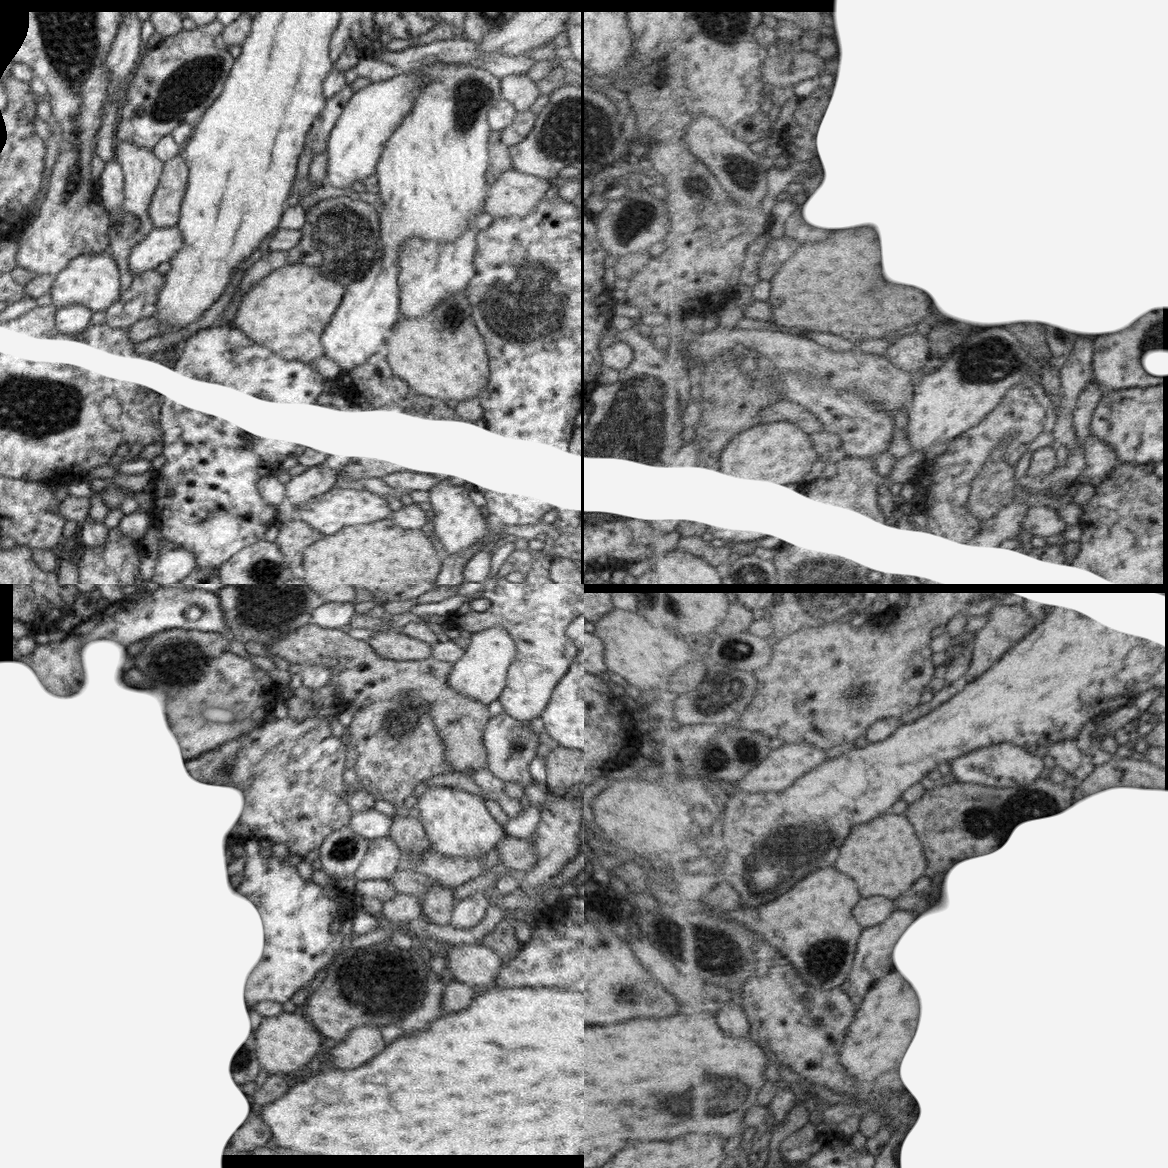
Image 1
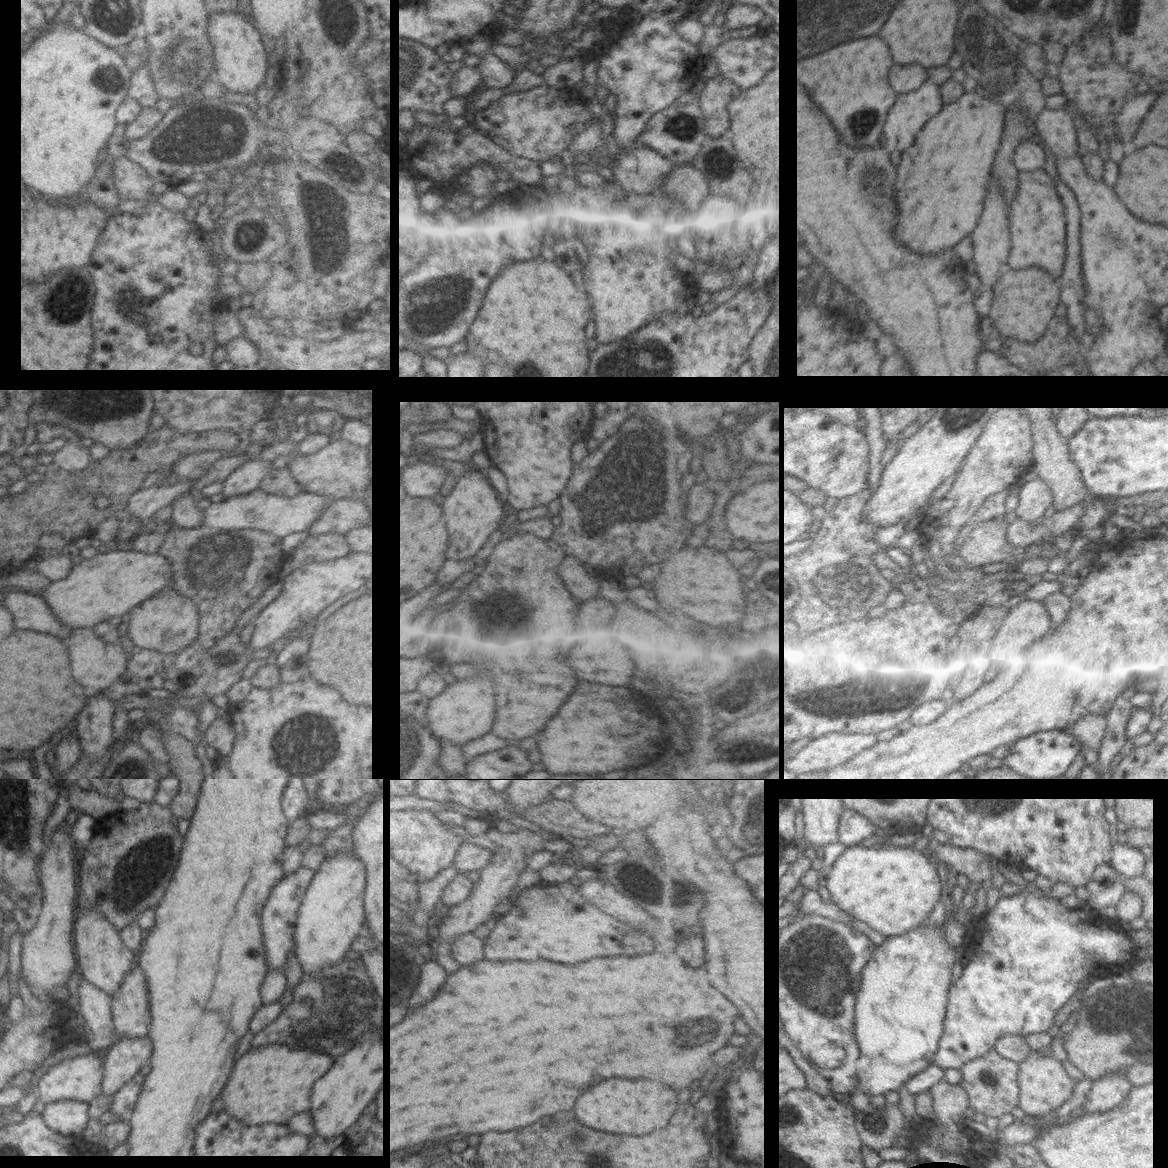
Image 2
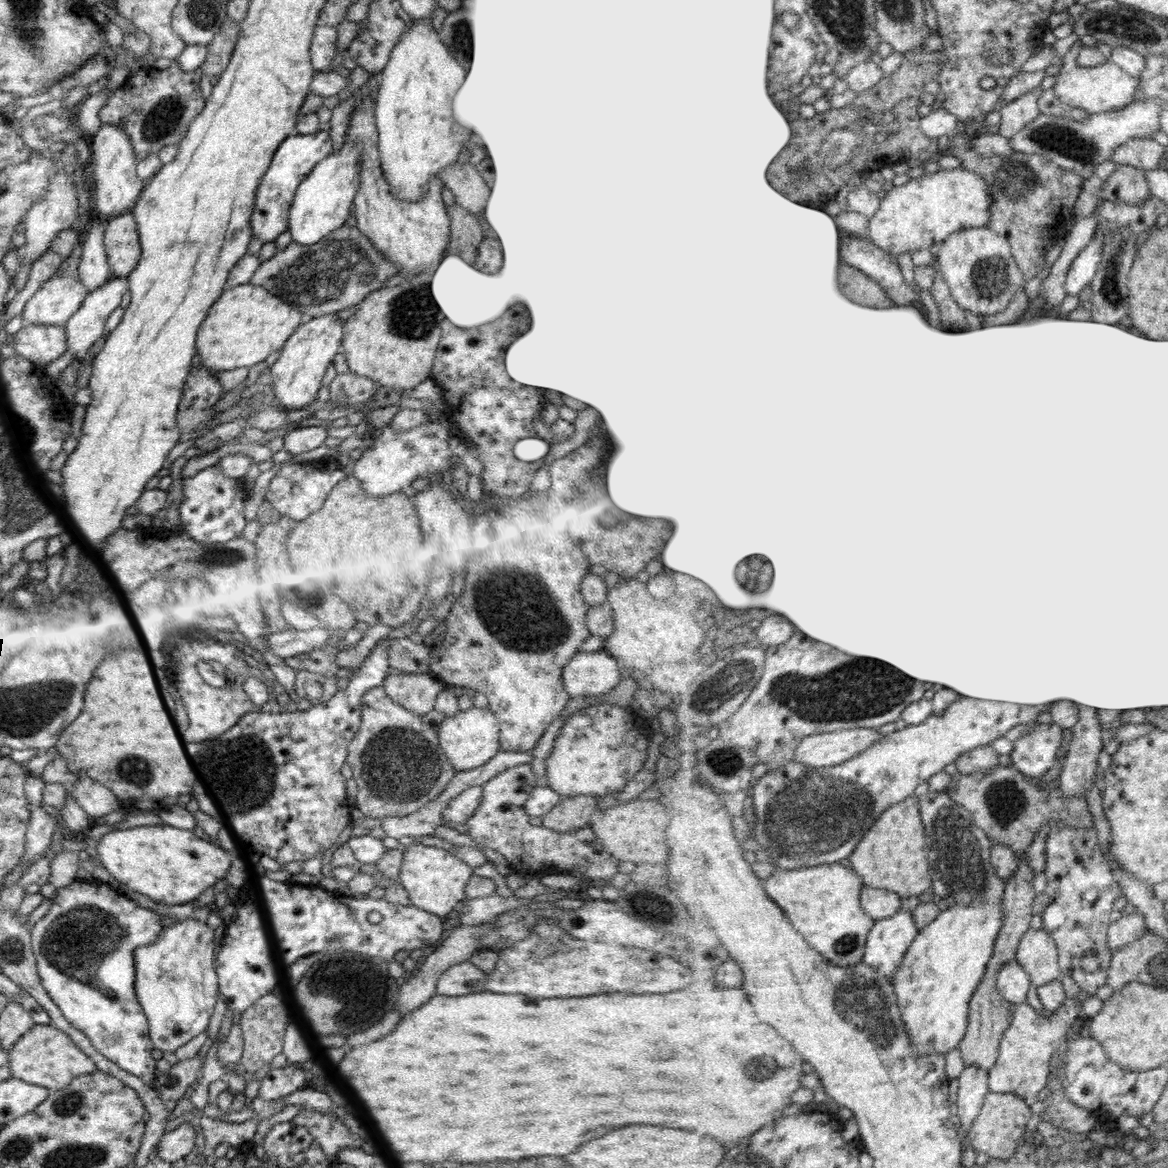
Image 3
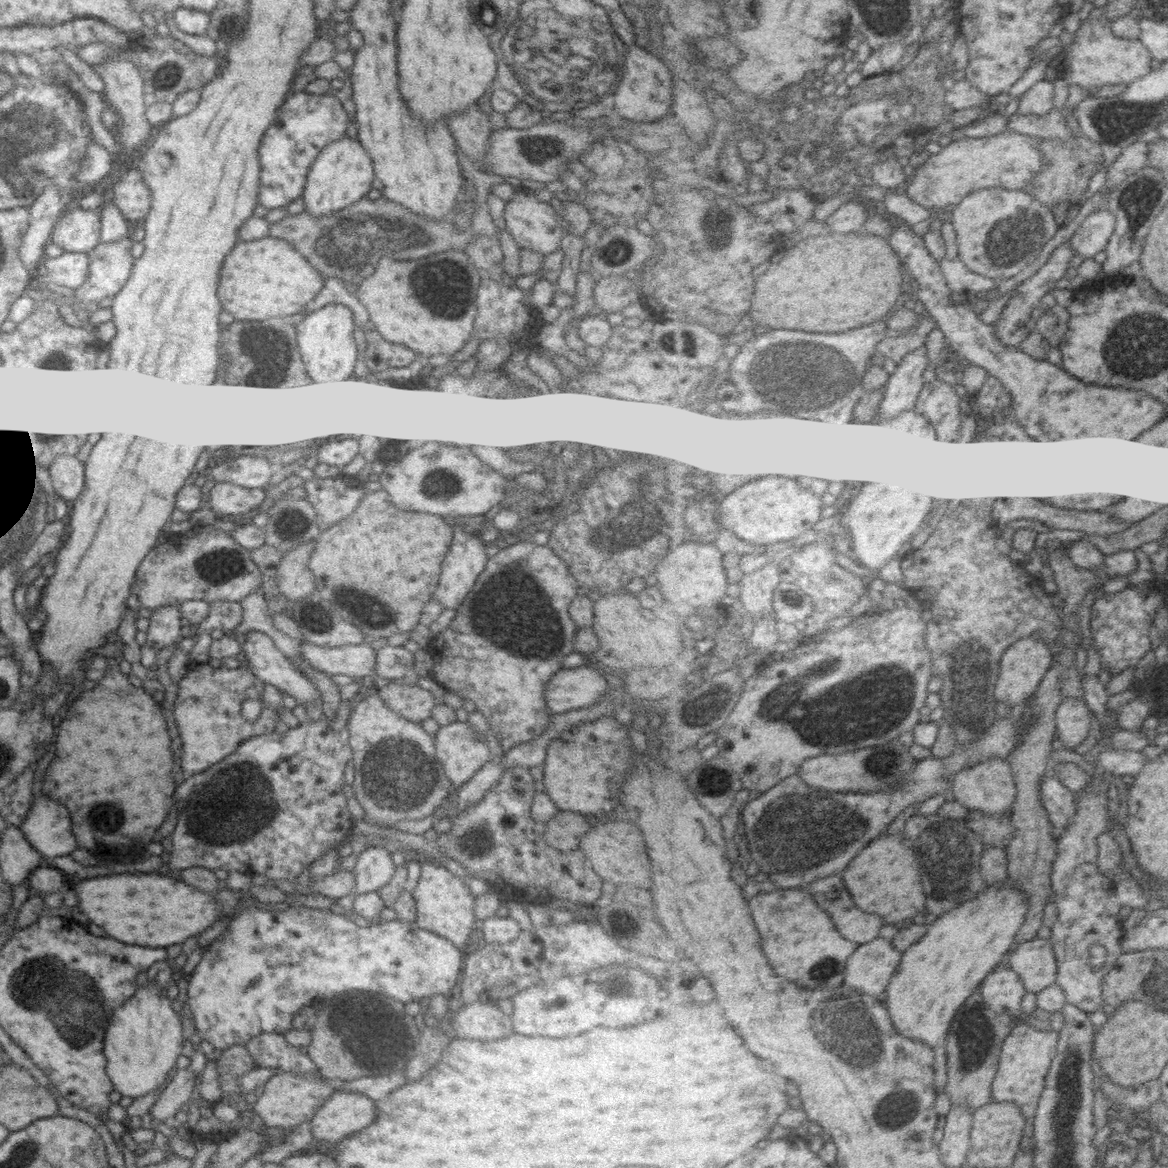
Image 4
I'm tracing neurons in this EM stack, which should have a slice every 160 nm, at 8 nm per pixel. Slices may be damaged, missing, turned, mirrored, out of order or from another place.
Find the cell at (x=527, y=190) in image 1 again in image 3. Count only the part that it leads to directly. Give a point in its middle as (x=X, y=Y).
(x=470, y=191)

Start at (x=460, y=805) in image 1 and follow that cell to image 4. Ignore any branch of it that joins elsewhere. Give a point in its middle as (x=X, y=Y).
(x=443, y=905)

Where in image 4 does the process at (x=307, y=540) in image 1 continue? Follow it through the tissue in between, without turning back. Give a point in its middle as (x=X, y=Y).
(x=295, y=582)

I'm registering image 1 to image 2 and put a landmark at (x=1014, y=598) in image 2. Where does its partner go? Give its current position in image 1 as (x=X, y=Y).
(x=1003, y=607)

